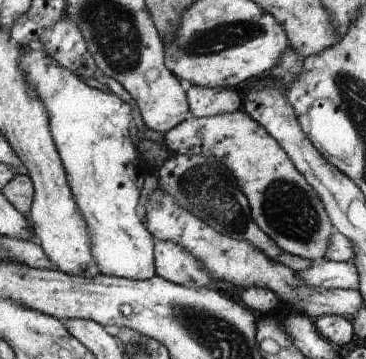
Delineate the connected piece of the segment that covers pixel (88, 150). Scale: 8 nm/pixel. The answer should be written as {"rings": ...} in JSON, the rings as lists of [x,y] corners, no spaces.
{"rings":[[[22,48],[19,66],[24,70],[28,88],[40,99],[49,115],[52,139],[59,150],[68,177],[69,188],[77,208],[87,225],[93,260],[101,274],[133,280],[145,280],[156,275],[155,238],[137,216],[141,196],[140,183],[145,172],[141,156],[129,135],[131,106],[115,93],[107,94],[92,88],[76,73],[60,65],[46,51]]]}

